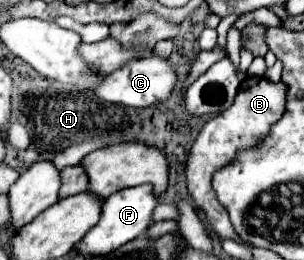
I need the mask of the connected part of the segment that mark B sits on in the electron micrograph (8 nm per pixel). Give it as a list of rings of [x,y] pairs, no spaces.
[[[247,77],[239,87],[239,93],[237,93],[233,105],[227,111],[219,113],[217,117],[209,119],[205,123],[205,127],[197,135],[191,151],[187,153],[185,181],[187,181],[189,195],[193,197],[195,207],[205,213],[205,219],[209,221],[209,227],[213,229],[213,233],[217,233],[221,239],[241,241],[229,221],[227,209],[215,199],[215,191],[211,187],[211,177],[217,169],[221,169],[229,161],[233,161],[235,153],[241,147],[255,145],[255,141],[259,141],[263,135],[269,133],[271,123],[279,121],[279,117],[285,109],[285,93],[287,93],[287,87],[283,83],[269,83],[265,77]]]

